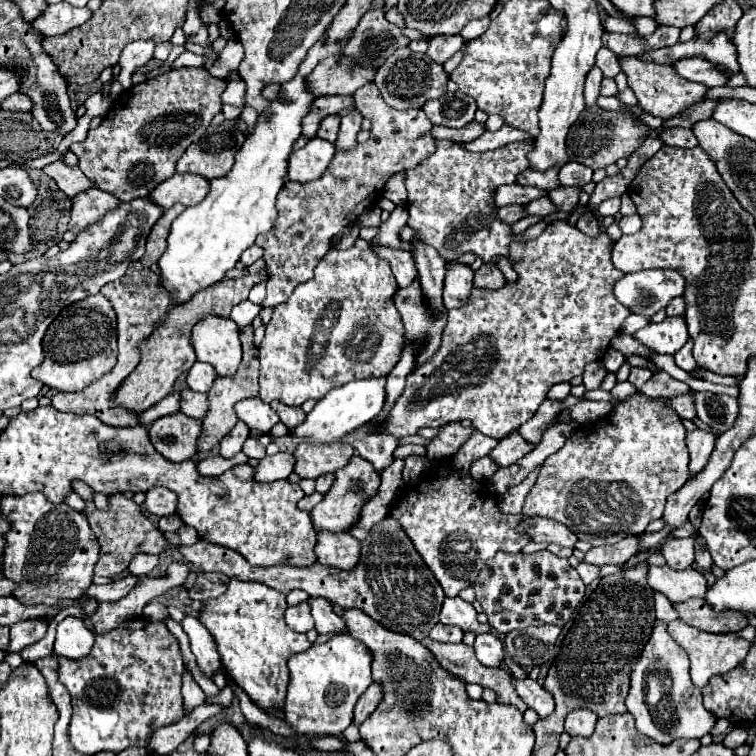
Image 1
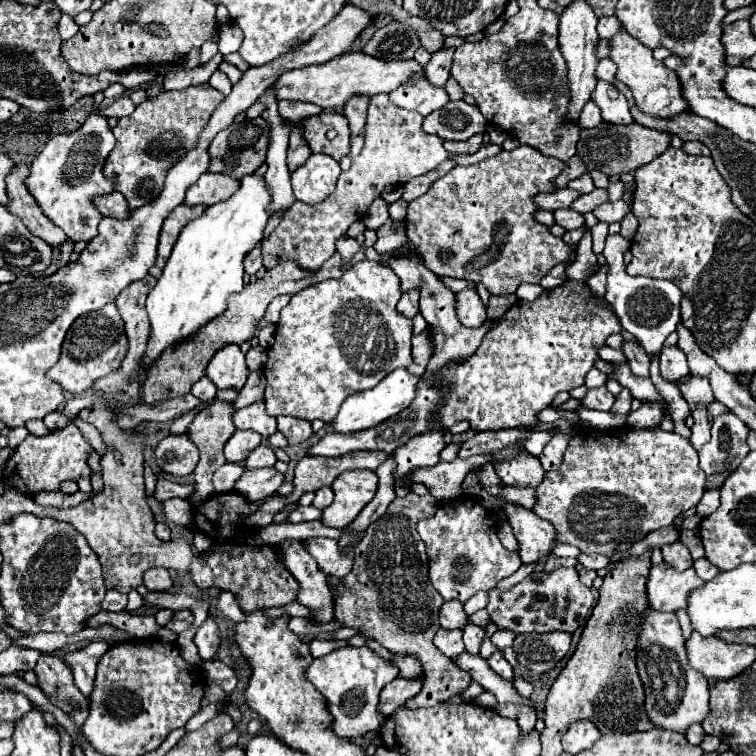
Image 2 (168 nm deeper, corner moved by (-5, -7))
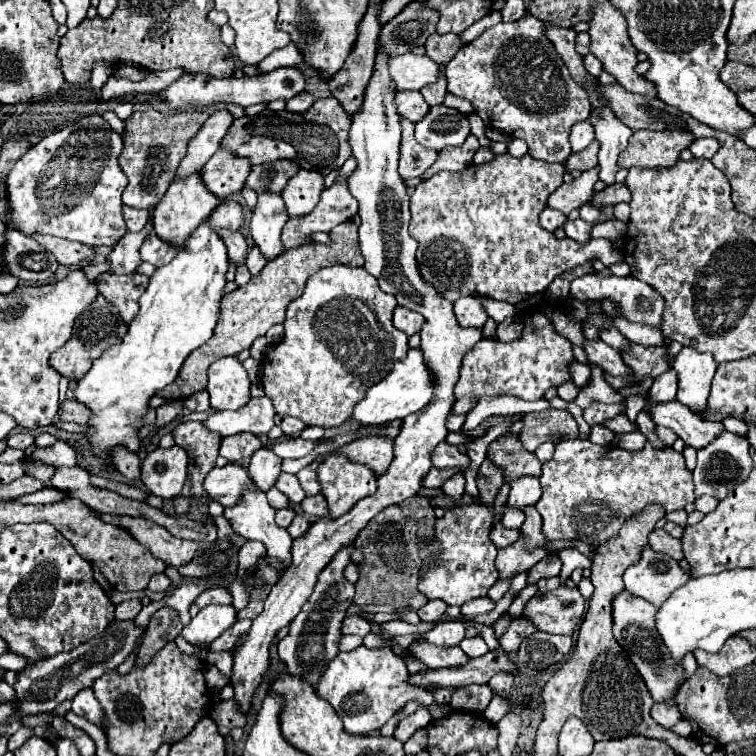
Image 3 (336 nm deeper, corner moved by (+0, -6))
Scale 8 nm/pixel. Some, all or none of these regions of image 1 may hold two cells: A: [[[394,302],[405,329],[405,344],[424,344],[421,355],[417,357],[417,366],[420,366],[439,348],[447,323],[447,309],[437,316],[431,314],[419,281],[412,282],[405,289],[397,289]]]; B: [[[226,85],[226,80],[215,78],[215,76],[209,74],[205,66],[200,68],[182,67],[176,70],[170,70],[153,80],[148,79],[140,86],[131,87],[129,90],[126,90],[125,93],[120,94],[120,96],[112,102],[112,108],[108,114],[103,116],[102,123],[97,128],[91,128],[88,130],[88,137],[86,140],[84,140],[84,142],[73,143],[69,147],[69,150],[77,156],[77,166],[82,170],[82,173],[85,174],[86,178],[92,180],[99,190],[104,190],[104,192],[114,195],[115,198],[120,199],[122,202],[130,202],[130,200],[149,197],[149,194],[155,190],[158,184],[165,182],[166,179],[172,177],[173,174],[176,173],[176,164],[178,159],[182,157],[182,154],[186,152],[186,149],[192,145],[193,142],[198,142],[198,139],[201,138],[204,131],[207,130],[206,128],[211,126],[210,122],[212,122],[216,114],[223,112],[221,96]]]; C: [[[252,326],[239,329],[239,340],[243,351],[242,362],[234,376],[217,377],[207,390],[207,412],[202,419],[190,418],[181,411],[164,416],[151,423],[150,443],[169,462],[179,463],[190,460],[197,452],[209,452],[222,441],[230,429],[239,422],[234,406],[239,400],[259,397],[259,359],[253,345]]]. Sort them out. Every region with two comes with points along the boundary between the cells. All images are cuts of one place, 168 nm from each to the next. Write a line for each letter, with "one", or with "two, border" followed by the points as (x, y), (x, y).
A: one
B: one
C: two, border (201, 419), (200, 432), (196, 441), (197, 451)

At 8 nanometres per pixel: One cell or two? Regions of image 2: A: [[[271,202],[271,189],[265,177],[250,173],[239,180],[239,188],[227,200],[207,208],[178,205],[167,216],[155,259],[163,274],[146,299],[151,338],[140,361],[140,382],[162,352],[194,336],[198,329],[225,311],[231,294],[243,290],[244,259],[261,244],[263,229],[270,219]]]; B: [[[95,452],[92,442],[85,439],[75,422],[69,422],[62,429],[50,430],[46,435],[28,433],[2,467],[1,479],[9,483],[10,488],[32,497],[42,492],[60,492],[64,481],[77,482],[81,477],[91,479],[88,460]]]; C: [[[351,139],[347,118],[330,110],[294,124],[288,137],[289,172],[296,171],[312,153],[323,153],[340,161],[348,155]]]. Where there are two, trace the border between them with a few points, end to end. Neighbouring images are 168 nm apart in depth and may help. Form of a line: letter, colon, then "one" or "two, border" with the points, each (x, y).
A: two, border (206, 208), (200, 215), (189, 220), (180, 229), (162, 269)
B: one
C: two, border (302, 122), (304, 139), (312, 152)

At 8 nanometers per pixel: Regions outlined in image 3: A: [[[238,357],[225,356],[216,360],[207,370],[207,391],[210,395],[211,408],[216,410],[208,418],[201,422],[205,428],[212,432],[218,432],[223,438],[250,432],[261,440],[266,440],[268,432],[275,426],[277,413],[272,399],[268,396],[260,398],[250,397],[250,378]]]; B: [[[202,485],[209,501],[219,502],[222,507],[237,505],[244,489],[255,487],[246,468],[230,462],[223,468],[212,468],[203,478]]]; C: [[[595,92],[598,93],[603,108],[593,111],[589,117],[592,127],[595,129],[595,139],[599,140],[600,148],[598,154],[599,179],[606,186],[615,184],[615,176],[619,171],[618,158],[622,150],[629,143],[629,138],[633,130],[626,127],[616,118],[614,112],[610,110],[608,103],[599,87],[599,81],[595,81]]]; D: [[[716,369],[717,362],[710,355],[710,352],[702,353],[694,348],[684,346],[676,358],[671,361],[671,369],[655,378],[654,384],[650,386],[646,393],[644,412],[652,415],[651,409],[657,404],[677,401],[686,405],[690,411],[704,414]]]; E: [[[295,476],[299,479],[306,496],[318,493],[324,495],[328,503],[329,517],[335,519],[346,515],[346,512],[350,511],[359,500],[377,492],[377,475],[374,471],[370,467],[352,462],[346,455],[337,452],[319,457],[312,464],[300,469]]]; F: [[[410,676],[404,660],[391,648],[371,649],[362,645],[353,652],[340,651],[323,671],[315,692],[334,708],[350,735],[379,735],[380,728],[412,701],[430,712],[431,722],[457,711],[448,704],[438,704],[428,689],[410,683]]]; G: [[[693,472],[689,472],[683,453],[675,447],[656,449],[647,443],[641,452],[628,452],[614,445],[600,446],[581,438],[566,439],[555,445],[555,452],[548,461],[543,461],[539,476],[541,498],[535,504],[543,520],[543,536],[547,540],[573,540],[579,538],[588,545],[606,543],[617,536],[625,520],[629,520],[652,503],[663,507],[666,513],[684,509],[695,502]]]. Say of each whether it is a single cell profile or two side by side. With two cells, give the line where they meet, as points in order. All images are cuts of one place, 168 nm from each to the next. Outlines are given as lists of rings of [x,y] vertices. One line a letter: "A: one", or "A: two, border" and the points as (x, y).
A: two, border (251, 398), (243, 406), (236, 409), (216, 411)
B: one
C: one
D: two, border (671, 369), (677, 375), (677, 400)
E: two, border (323, 457), (316, 468), (316, 479), (320, 492)
F: one
G: one

